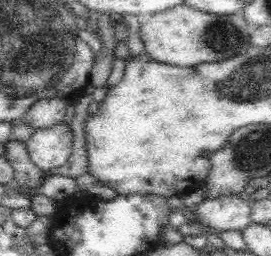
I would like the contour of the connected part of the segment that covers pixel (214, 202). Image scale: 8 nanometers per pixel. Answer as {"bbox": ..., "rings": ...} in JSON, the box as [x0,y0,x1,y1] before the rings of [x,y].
{"bbox":[196,195,253,232],"rings":[[[238,195],[204,199],[196,206],[196,219],[218,232],[243,231],[253,222],[251,201]]]}

